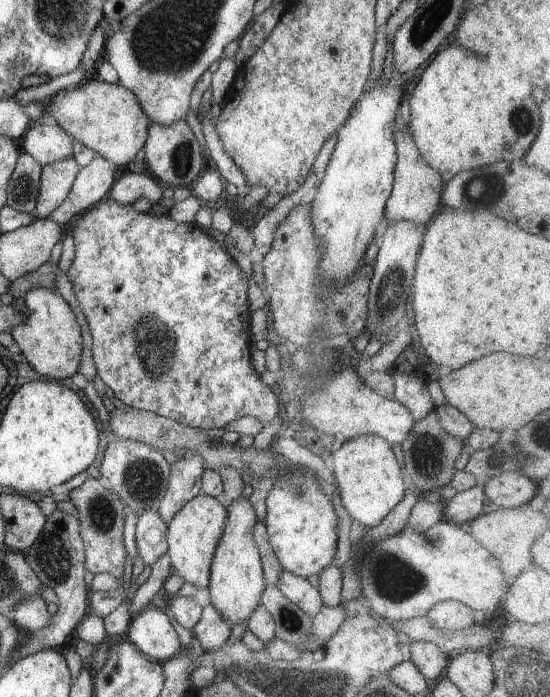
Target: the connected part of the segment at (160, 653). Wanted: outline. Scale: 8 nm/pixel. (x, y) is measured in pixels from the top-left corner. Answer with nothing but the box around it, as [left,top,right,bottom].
[123,605,182,664]

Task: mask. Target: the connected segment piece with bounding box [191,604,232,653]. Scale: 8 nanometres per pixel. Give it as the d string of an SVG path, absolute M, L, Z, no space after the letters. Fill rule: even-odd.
M208 604L203 608L201 620L191 629L193 636L204 652L212 653L222 649L231 636L231 629L225 619Z

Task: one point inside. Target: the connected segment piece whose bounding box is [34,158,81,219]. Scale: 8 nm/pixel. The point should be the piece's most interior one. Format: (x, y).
(57, 179)

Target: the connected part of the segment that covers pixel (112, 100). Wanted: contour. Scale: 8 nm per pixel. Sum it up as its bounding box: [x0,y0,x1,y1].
[43,76,151,166]

